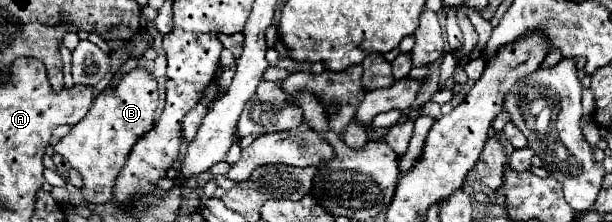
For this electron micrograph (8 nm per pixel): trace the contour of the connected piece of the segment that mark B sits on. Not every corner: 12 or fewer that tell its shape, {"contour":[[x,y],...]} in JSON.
{"contour":[[135,68],[53,146],[105,204],[155,122],[157,82]]}

